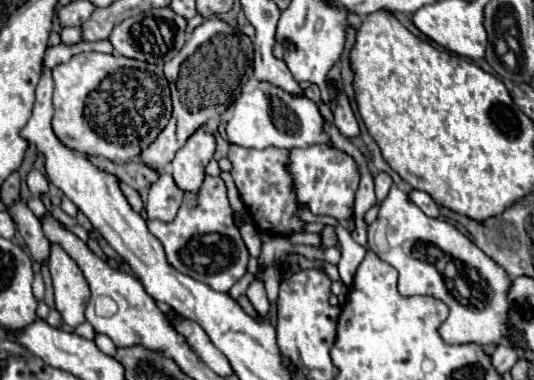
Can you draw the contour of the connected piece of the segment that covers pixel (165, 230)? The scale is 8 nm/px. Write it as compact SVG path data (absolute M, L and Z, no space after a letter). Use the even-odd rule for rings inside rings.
M206 175L204 185L196 195L190 193L184 195L184 201L174 221L170 223L148 221L148 229L162 243L166 259L174 269L178 269L184 275L190 275L196 281L210 285L214 291L230 291L230 287L246 273L250 255L240 237L240 231L232 223L232 207L228 203L226 185L220 177ZM188 241L190 241L190 267L182 257L182 251L186 249ZM202 257L206 257L210 263L202 265Z

